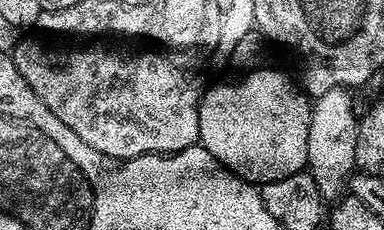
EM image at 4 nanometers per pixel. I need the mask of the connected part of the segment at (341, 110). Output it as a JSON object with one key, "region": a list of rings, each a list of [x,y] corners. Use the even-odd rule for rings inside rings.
{"region":[[[337,88],[325,94],[315,95],[310,116],[310,140],[308,141],[307,173],[318,184],[318,192],[326,200],[336,200],[345,193],[346,183],[356,170],[357,111],[352,111],[352,98],[347,89]]]}

